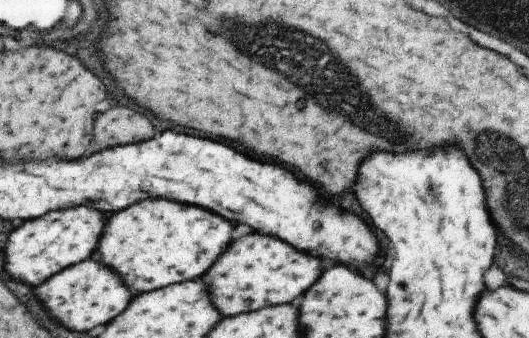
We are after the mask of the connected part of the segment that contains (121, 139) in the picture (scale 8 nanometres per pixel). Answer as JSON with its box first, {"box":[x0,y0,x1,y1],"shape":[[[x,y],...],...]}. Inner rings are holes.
{"box":[92,107,154,151],"shape":[[[110,107],[94,121],[92,151],[144,141],[144,139],[150,139],[152,135],[154,135],[152,125],[142,113],[130,107]]]}

